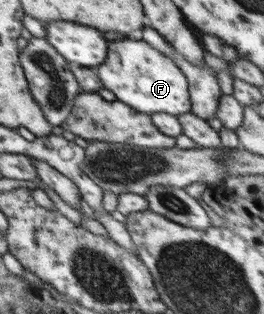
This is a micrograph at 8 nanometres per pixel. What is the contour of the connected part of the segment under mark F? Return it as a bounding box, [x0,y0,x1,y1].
[96,41,191,116]

